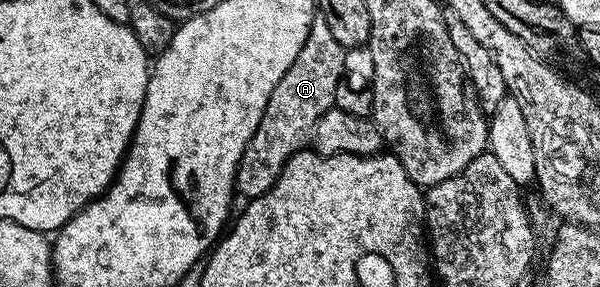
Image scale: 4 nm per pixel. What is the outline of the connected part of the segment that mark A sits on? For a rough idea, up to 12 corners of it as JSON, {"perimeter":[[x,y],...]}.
{"perimeter":[[316,16],[238,163],[261,197],[336,104],[345,49]]}

